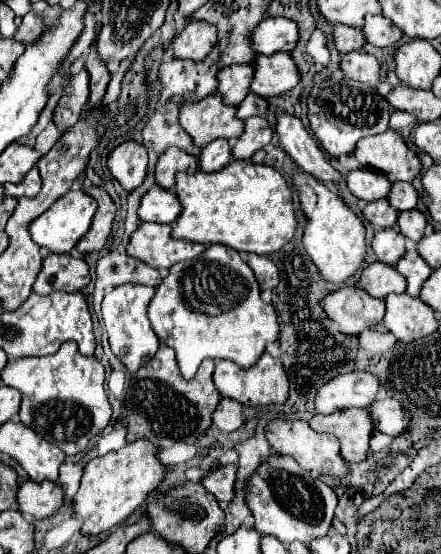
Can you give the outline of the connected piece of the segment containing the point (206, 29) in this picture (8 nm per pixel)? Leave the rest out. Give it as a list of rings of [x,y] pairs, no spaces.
[[[187,22],[181,32],[165,46],[179,60],[201,62],[217,44],[217,28],[205,22]]]

